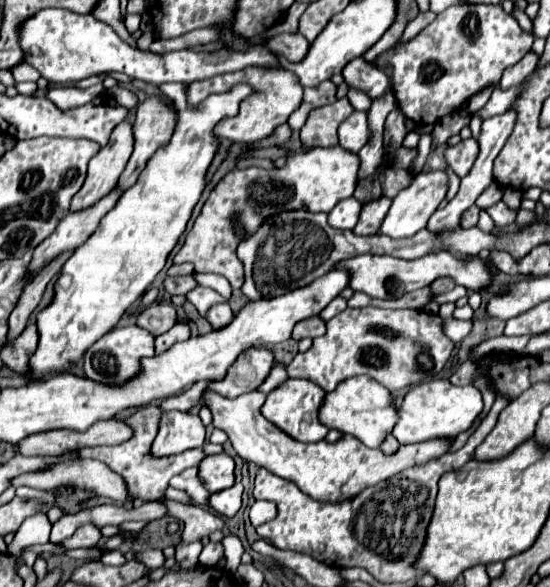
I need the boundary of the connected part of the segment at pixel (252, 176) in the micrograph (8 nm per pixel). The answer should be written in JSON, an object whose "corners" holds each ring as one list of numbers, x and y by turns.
{"corners":[[340,145,334,147,314,147,306,153,298,153,288,157,288,163,282,169,234,169,226,173,218,185,210,191,200,215,194,221,194,227,184,239,182,249,176,253,174,263,194,263,194,269,200,273,218,273,224,275,232,289,240,289,244,283,242,261,236,257,236,245,240,237,234,233,230,215,242,213,242,221,246,225,246,233,258,229,258,225,280,211,286,209,308,209,308,211,324,211,330,213,332,207,346,197,352,197,358,185,358,169,360,159,356,153,348,153]]}

